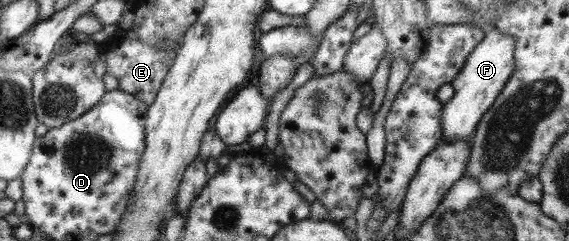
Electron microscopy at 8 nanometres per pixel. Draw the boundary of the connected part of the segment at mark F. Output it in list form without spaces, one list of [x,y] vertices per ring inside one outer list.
[[[494,27],[484,29],[484,37],[476,44],[476,47],[464,60],[464,67],[460,68],[458,75],[449,83],[453,87],[453,94],[448,101],[440,107],[440,121],[442,127],[442,142],[452,140],[471,141],[476,125],[484,111],[486,111],[496,96],[502,91],[502,87],[508,77],[514,71],[514,38],[510,34],[498,32]]]

